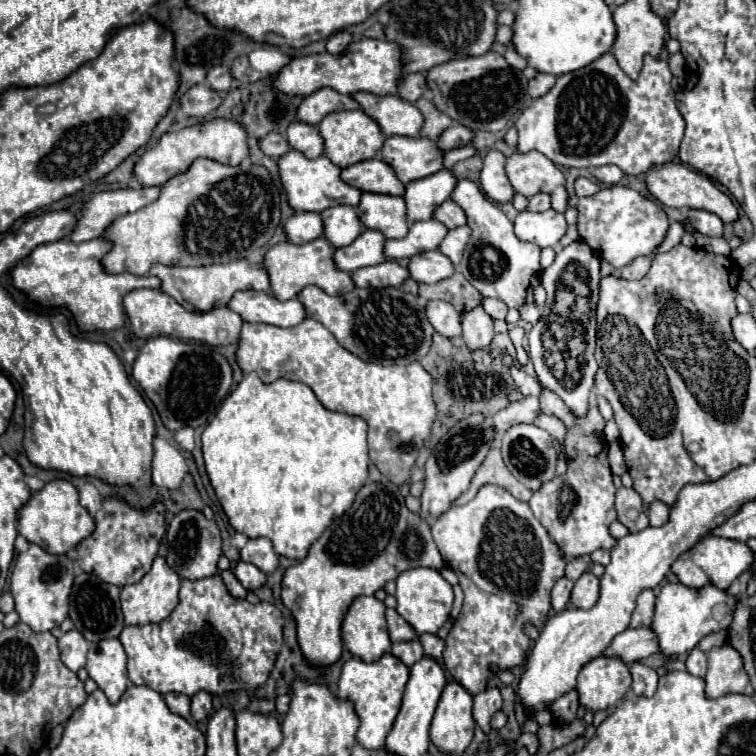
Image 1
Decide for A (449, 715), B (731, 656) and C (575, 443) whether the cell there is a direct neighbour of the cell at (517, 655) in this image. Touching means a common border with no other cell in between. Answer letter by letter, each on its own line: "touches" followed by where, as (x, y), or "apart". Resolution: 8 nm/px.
A: touches (463, 686)
B: apart
C: touches (547, 532)

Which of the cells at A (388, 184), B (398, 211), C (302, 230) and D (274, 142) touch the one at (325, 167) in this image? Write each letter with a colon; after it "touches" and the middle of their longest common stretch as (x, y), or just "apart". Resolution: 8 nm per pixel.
A: touches (349, 184)
B: touches (359, 199)
C: touches (307, 211)
D: touches (284, 154)

